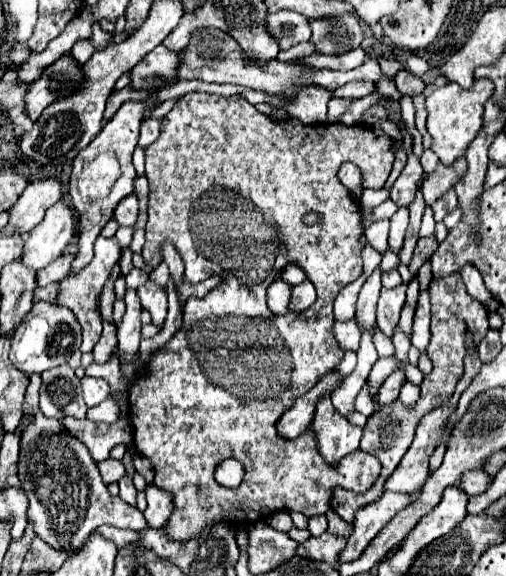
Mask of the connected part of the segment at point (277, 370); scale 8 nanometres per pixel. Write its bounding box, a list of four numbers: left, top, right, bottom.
[128,92,394,542]

